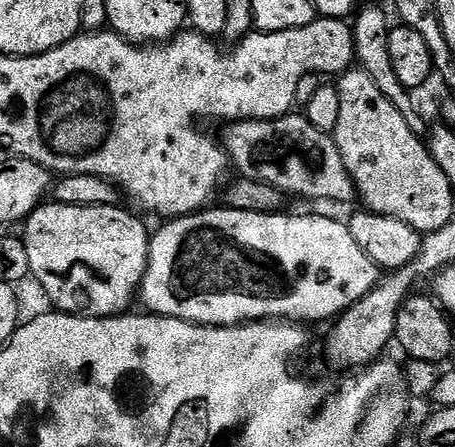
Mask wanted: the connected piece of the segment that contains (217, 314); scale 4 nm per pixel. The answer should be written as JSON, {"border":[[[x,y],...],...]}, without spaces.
{"border":[[[204,209],[194,215],[181,215],[172,218],[159,232],[151,235],[149,245],[149,261],[143,273],[138,298],[148,312],[153,315],[166,315],[168,319],[184,319],[190,323],[199,323],[203,327],[238,327],[244,323],[256,321],[290,321],[300,325],[312,325],[321,319],[334,320],[348,311],[361,297],[365,297],[372,289],[379,286],[381,269],[353,241],[353,233],[349,233],[346,222],[338,223],[335,219],[326,219],[323,215],[283,215],[284,213],[268,213],[265,211],[211,211]]]}

